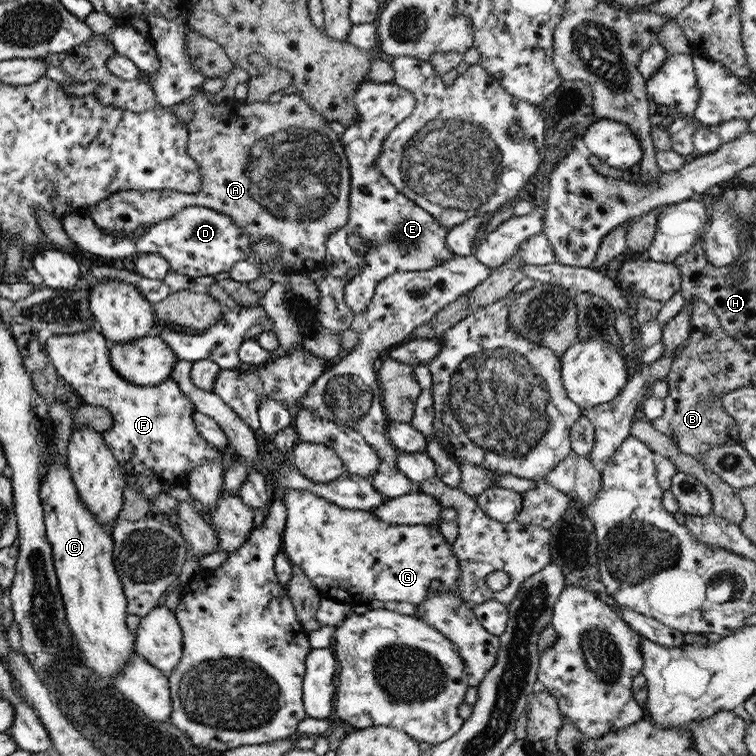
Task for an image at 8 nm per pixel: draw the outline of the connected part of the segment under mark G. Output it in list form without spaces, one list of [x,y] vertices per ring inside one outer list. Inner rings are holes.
[[[287,489],[282,493],[281,501],[285,505],[286,515],[280,538],[281,552],[292,566],[301,569],[311,580],[322,599],[348,604],[357,609],[365,607],[371,600],[419,604],[433,592],[431,584],[435,580],[441,582],[445,592],[456,594],[459,561],[453,555],[451,544],[445,541],[437,527],[384,524],[369,511],[341,508],[311,491]]]

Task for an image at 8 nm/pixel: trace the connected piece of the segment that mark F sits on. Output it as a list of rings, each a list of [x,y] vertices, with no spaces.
[[[97,329],[86,333],[75,334],[45,334],[44,352],[51,361],[58,377],[65,380],[68,388],[78,396],[85,405],[102,406],[112,416],[111,428],[101,433],[101,438],[109,452],[113,454],[115,462],[123,470],[125,483],[133,488],[137,494],[145,498],[145,502],[151,506],[153,498],[161,492],[175,488],[175,486],[186,486],[187,474],[195,468],[199,468],[203,462],[221,462],[222,452],[216,447],[205,442],[197,429],[193,426],[191,412],[196,412],[191,401],[181,392],[177,384],[171,380],[165,380],[156,386],[136,386],[125,381],[109,363],[107,357],[108,341]]]

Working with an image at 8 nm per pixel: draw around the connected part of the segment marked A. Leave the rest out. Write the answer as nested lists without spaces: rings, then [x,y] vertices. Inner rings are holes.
[[[293,90],[286,91],[276,103],[267,100],[244,102],[239,106],[235,104],[224,108],[211,103],[202,91],[197,91],[184,101],[193,106],[193,115],[184,125],[188,128],[186,150],[191,160],[197,164],[201,178],[199,191],[183,193],[163,187],[159,190],[113,193],[109,199],[105,198],[89,208],[88,215],[95,226],[113,234],[134,234],[157,221],[172,217],[181,209],[201,206],[225,214],[245,234],[250,248],[248,260],[257,267],[258,272],[261,272],[258,267],[260,262],[251,252],[251,246],[268,239],[281,251],[278,260],[284,262],[280,264],[283,275],[309,275],[314,263],[323,261],[329,234],[343,228],[348,218],[349,167],[341,147],[340,135],[331,130],[329,122],[311,109],[309,103]]]

